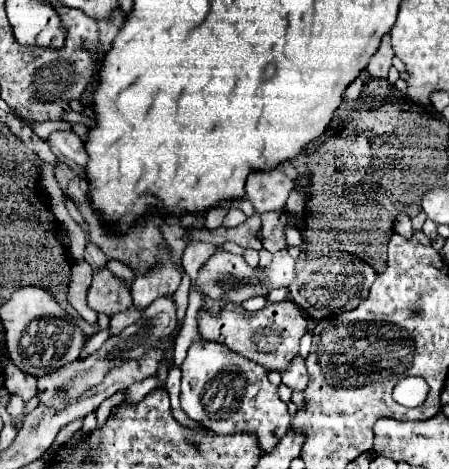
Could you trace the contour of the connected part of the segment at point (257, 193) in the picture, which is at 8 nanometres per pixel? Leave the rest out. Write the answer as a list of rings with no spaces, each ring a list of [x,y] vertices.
[[[277,168],[255,170],[249,174],[247,184],[245,184],[247,200],[253,204],[257,214],[283,210],[291,190],[293,190],[293,180],[289,180]]]

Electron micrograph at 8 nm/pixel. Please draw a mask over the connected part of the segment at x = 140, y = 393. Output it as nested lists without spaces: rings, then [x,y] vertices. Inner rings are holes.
[[[153,374],[153,376],[137,382],[137,384],[131,384],[129,390],[127,390],[127,402],[139,402],[139,400],[143,400],[151,390],[157,388],[157,384],[159,384],[157,374]]]

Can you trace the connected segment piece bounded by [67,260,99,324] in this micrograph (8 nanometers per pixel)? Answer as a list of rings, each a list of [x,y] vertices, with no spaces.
[[[79,260],[71,270],[67,298],[69,298],[69,304],[81,314],[81,318],[93,324],[93,322],[97,322],[99,314],[93,312],[93,308],[89,308],[89,304],[87,304],[87,290],[89,290],[91,278],[93,278],[93,268],[85,260]]]

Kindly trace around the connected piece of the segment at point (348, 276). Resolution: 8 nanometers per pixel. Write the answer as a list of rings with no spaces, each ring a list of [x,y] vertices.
[[[329,252],[317,260],[297,260],[297,280],[289,286],[291,300],[311,318],[321,320],[357,308],[369,294],[377,272],[359,256],[349,252]]]

